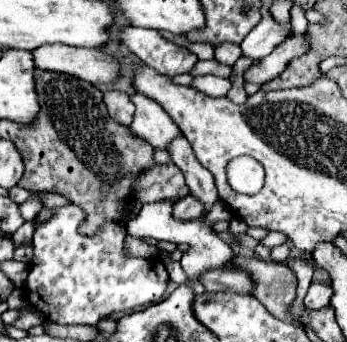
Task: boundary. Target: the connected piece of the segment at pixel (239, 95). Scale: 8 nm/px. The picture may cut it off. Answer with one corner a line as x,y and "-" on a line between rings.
240,57
232,68
232,88
227,94
227,97
234,103
242,105
247,101
248,96
244,90
243,73
247,70
254,61
248,57

